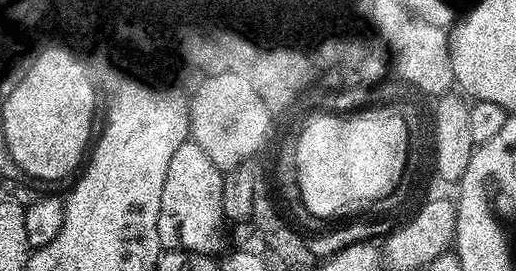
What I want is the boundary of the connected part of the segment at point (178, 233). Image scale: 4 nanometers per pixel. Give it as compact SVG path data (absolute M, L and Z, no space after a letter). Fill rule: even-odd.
M186 141L174 152L170 160L170 168L166 172L166 188L162 188L162 208L158 212L158 236L161 247L170 250L202 250L215 251L220 237L224 234L226 219L222 206L222 180L224 175L210 160L210 156L202 150L197 142Z

